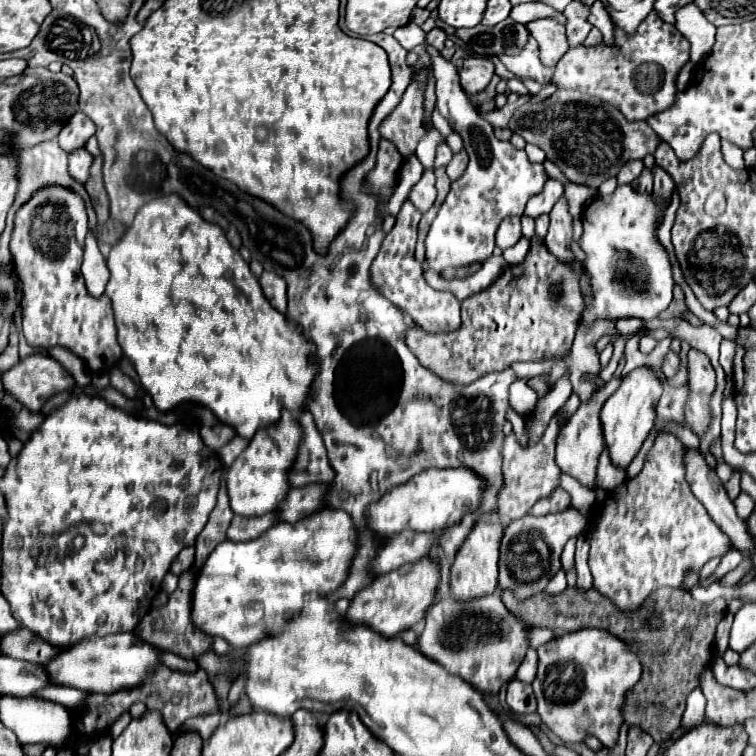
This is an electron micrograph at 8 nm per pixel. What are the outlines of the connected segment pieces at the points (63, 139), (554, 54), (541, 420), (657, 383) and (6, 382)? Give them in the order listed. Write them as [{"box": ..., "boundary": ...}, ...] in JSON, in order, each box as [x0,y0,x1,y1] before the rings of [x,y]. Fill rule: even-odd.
[{"box":[57,112,95,152],"boundary":[[[83,112],[73,114],[73,118],[69,118],[69,122],[63,126],[63,130],[57,136],[59,146],[65,152],[73,152],[79,150],[87,144],[87,140],[95,134],[95,124],[93,120],[89,120]]]},{"box":[527,18,569,66],"boundary":[[[551,18],[529,22],[527,30],[539,42],[543,66],[555,66],[559,62],[559,58],[569,50],[565,26],[561,26],[559,22],[551,20]]]},{"box":[529,374,573,446],"boundary":[[[566,374],[555,382],[551,392],[545,398],[541,398],[537,402],[537,406],[535,406],[537,410],[533,412],[535,418],[529,418],[529,420],[533,420],[533,424],[529,424],[529,428],[533,428],[533,432],[529,432],[531,434],[531,446],[541,438],[545,426],[551,422],[555,412],[565,404],[572,393],[573,387]]]},{"box":[599,368,663,470],"boundary":[[[637,368],[627,378],[623,378],[619,390],[609,396],[609,400],[603,404],[599,412],[601,428],[603,428],[603,440],[609,450],[611,464],[617,468],[627,470],[631,460],[637,456],[641,444],[649,436],[649,430],[655,424],[655,406],[659,402],[659,396],[663,392],[661,380],[655,376],[649,368]]]},{"box":[3,354,73,412],"boundary":[[[31,354],[3,374],[3,390],[29,412],[39,412],[47,398],[61,390],[73,390],[73,378],[53,358]]]}]

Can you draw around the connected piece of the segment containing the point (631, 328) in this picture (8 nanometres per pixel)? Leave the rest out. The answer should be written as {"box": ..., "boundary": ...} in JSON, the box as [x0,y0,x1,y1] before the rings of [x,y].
{"box":[615,318,641,334],"boundary":[[[619,318],[617,322],[615,322],[615,328],[617,328],[617,332],[621,332],[621,334],[631,334],[631,332],[635,332],[635,330],[639,330],[641,328],[641,320],[637,320],[637,318]]]}

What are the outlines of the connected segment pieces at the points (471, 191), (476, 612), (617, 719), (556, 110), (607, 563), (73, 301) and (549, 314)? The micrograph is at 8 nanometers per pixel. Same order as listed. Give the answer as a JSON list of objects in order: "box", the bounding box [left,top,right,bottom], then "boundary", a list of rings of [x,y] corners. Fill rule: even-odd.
[{"box":[425,46,547,272],"boundary":[[[433,46],[427,50],[431,54],[437,80],[437,110],[449,122],[451,130],[463,138],[463,148],[469,154],[469,164],[463,176],[451,184],[451,190],[425,240],[429,268],[441,272],[449,266],[461,268],[487,260],[493,254],[495,232],[501,220],[523,214],[527,200],[543,190],[547,172],[541,164],[529,162],[525,150],[517,150],[511,142],[495,138],[491,124],[479,116],[469,96],[461,90],[457,82],[457,68],[441,58]]]},{"box":[415,594,529,694],"boundary":[[[499,594],[475,600],[447,596],[429,608],[415,646],[429,660],[439,662],[451,674],[465,678],[479,694],[499,694],[501,686],[515,678],[515,672],[525,658],[529,648],[529,626],[521,626],[521,622],[505,610]]]},{"box":[533,630,641,748],"boundary":[[[579,630],[551,640],[539,648],[539,672],[533,682],[533,692],[539,704],[539,716],[543,724],[557,734],[563,742],[583,742],[585,736],[595,736],[605,748],[613,748],[619,738],[623,724],[621,708],[625,694],[639,682],[641,664],[637,654],[629,652],[627,646],[605,630]]]},{"box":[509,98,661,188],"boundary":[[[547,98],[547,100],[543,100],[543,102],[533,104],[533,106],[531,106],[531,104],[523,104],[523,106],[519,106],[519,108],[513,112],[513,118],[509,120],[509,130],[515,132],[515,134],[519,134],[521,138],[525,138],[525,142],[539,146],[539,148],[547,154],[547,160],[553,162],[555,166],[559,166],[559,170],[561,170],[571,182],[583,184],[583,186],[589,186],[589,188],[599,188],[599,184],[605,182],[607,178],[615,178],[617,172],[619,172],[619,168],[621,168],[625,162],[629,162],[629,160],[643,160],[647,154],[653,154],[655,148],[657,148],[659,142],[661,142],[661,138],[657,138],[657,134],[653,134],[653,130],[647,126],[647,122],[629,122],[615,106],[611,106],[611,104],[607,104],[607,102],[601,102],[601,100],[599,100],[599,102],[593,102],[593,104],[581,104],[581,102],[561,104],[561,102],[555,102],[553,98]]]},{"box":[589,434,729,612],"boundary":[[[661,434],[641,474],[607,494],[591,536],[589,568],[595,590],[623,612],[633,612],[649,592],[661,586],[679,588],[685,570],[701,570],[707,560],[727,554],[729,548],[729,538],[721,534],[685,482],[683,442]]]},{"box":[11,186,123,374],"boundary":[[[53,186],[35,192],[35,196],[17,212],[11,238],[11,254],[23,288],[23,334],[33,348],[63,346],[79,356],[91,374],[111,370],[123,358],[117,342],[113,308],[103,294],[93,298],[81,274],[83,246],[87,236],[87,212],[81,196]],[[47,200],[61,200],[53,206]]]},{"box":[407,238,585,384],"boundary":[[[533,238],[523,264],[507,266],[487,290],[461,302],[463,322],[459,330],[431,334],[411,324],[407,330],[407,346],[425,368],[455,384],[471,384],[485,374],[509,368],[513,362],[563,356],[573,344],[581,310],[585,308],[579,292],[579,276],[579,262],[565,266],[541,240]],[[553,286],[563,286],[565,296],[561,292],[553,294]]]}]

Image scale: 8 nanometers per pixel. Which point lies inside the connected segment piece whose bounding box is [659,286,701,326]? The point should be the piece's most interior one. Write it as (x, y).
(677, 308)

